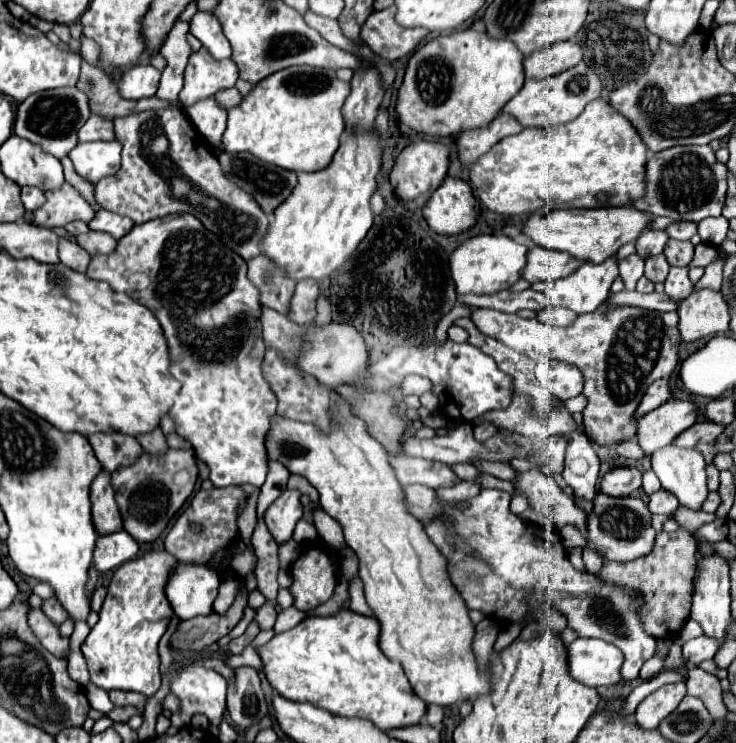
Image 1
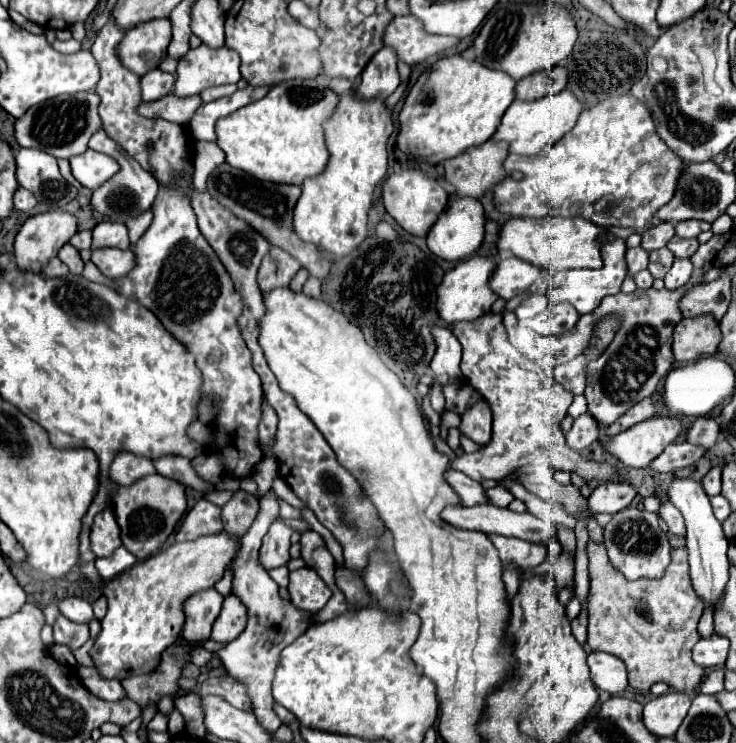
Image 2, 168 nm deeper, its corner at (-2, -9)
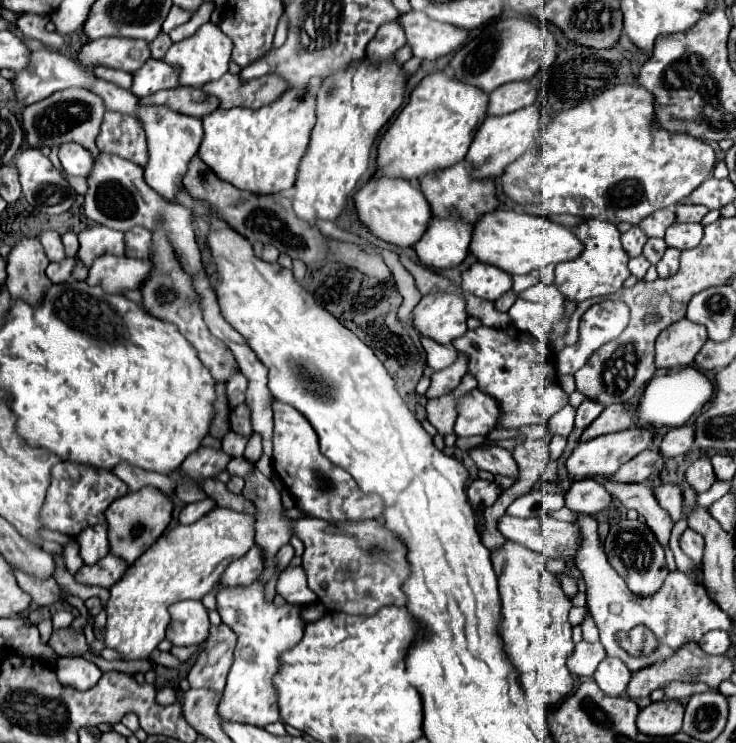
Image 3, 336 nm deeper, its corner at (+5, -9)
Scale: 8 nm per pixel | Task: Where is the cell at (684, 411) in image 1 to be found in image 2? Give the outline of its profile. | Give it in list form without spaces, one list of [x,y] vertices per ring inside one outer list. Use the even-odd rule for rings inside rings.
[[[656,416],[610,438],[604,448],[628,468],[646,468],[660,450],[680,436],[680,432],[682,424],[678,418]]]

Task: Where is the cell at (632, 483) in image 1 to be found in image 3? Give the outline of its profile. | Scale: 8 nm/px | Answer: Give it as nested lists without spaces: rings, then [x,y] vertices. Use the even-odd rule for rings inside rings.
[[[579,480],[571,484],[569,492],[565,494],[565,506],[579,514],[599,514],[609,510],[613,496],[605,490],[605,486],[597,480]]]

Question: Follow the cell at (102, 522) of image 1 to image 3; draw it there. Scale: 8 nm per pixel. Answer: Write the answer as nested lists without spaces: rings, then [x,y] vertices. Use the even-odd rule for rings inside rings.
[[[95,524],[85,528],[77,538],[79,554],[85,564],[93,564],[109,554],[109,538],[107,538],[107,524]]]

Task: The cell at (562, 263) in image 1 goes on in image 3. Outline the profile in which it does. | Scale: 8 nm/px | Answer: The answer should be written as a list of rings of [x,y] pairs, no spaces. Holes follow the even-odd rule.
[[[477,262],[473,264],[467,272],[463,272],[463,282],[461,288],[469,294],[475,294],[483,300],[499,300],[509,288],[511,288],[511,274],[507,274],[505,270],[485,264],[485,262]]]

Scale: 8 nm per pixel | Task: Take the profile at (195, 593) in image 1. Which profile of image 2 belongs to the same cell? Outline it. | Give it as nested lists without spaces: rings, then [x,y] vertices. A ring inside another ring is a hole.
[[[212,588],[212,590],[198,592],[184,602],[186,624],[184,624],[182,636],[188,642],[200,642],[200,640],[210,638],[210,630],[212,630],[214,620],[220,614],[222,600],[224,598]]]

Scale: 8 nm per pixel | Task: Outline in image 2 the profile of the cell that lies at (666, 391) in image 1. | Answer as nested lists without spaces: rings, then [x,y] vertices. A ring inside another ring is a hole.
[[[644,398],[636,406],[632,406],[632,410],[624,412],[616,422],[612,422],[612,426],[608,426],[604,430],[604,436],[616,436],[616,434],[628,430],[630,426],[634,426],[638,422],[644,422],[644,420],[648,420],[652,416],[654,416],[654,400],[652,398]]]

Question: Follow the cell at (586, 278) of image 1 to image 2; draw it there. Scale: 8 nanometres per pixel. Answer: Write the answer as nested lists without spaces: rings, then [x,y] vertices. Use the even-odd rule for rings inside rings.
[[[610,238],[608,242],[604,242],[602,246],[602,260],[604,260],[604,266],[600,270],[564,270],[564,272],[558,272],[556,274],[556,280],[548,292],[548,298],[550,302],[570,302],[580,314],[588,314],[592,312],[600,300],[608,294],[616,294],[620,292],[620,286],[622,286],[622,280],[626,278],[628,274],[628,266],[626,266],[626,260],[624,260],[624,254],[626,254],[626,244],[622,238]]]

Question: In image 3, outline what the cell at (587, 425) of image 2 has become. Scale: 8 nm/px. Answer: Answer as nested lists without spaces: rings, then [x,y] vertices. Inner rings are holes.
[[[585,400],[579,408],[577,408],[577,416],[575,416],[575,428],[585,430],[599,414],[603,412],[603,406],[599,402],[589,402]]]

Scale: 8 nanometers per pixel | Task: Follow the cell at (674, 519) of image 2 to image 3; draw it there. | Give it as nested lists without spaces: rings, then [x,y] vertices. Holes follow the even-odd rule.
[[[687,528],[681,538],[679,538],[679,546],[681,550],[693,558],[695,562],[701,562],[701,556],[703,556],[703,536],[691,528]]]

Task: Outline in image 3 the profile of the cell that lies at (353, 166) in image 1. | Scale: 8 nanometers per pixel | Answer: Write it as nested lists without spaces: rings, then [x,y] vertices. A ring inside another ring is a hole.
[[[361,60],[349,70],[325,78],[317,92],[317,124],[295,180],[293,212],[299,220],[315,224],[315,220],[333,222],[341,216],[349,194],[369,168],[371,148],[379,130],[403,104],[403,94],[405,76],[393,60],[381,70],[373,70],[369,62]]]

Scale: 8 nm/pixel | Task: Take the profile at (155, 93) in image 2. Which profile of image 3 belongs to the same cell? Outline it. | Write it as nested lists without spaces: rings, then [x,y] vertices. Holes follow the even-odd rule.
[[[149,58],[145,66],[141,66],[141,70],[133,74],[131,92],[137,98],[145,98],[159,90],[167,90],[175,86],[177,86],[177,74],[173,74],[173,70],[169,70],[169,66],[165,66],[163,60]]]

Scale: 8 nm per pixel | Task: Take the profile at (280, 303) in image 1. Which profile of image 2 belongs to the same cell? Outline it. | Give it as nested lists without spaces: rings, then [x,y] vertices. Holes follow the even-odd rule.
[[[272,246],[272,250],[264,256],[262,266],[258,270],[258,286],[264,292],[278,286],[288,286],[298,270],[300,270],[300,262],[296,258],[292,258],[282,248]]]

